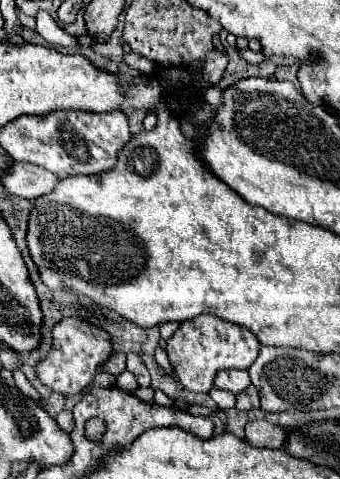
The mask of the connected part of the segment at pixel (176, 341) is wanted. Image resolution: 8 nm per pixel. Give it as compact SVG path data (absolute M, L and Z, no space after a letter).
M198 315L182 321L180 329L168 339L168 359L174 365L174 373L182 387L192 393L208 393L214 387L214 377L222 369L248 369L258 357L260 343L252 331L240 325L232 325L214 315Z

